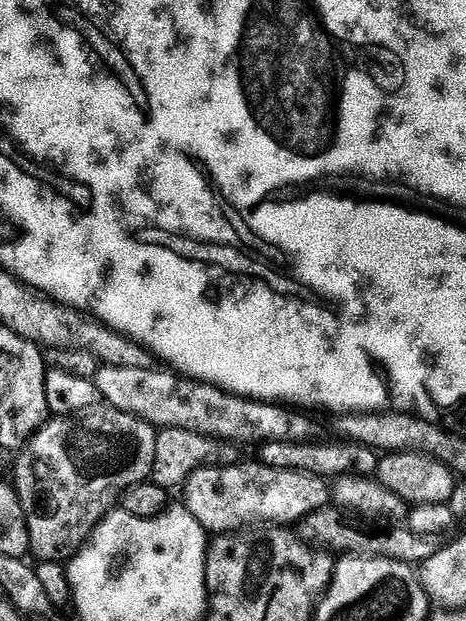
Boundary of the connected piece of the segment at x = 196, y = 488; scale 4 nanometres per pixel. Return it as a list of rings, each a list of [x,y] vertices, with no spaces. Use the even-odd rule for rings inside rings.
[[[257,460],[233,466],[219,465],[208,464],[199,467],[190,475],[183,486],[184,506],[209,534],[231,533],[254,524],[295,524],[313,511],[320,510],[330,503],[330,487],[320,475],[310,474],[305,470],[268,466]]]

